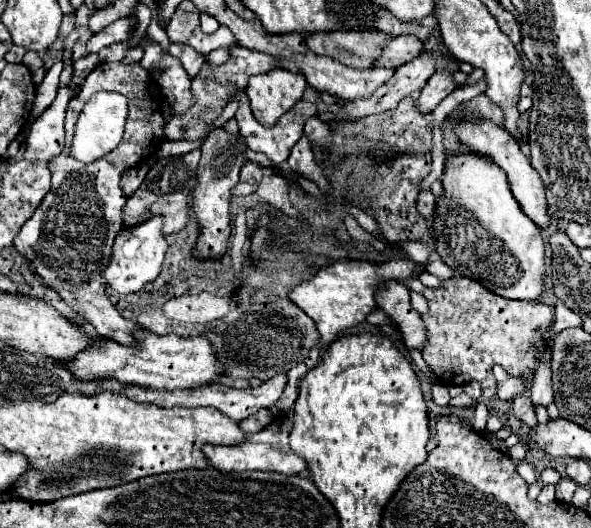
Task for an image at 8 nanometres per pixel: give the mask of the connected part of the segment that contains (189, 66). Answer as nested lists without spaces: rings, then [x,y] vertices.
[[[171,43],[169,53],[173,53],[175,57],[179,58],[181,65],[185,65],[185,71],[187,71],[189,79],[193,79],[199,73],[199,69],[201,69],[201,65],[205,61],[205,57],[192,47],[189,47],[189,45],[175,45],[175,43]]]

